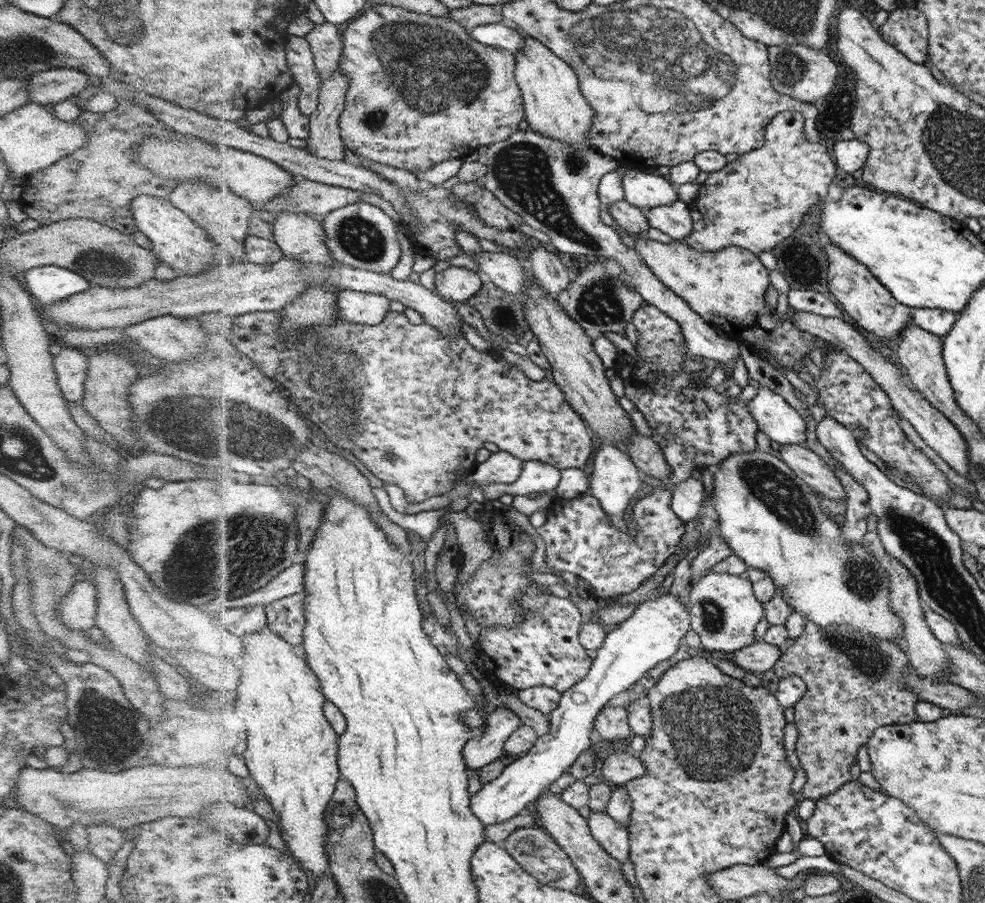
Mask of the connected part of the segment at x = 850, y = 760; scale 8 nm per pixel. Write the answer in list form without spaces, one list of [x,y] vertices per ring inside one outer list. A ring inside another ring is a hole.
[[[805,620],[804,632],[796,640],[788,640],[786,652],[774,665],[774,673],[780,679],[798,675],[805,680],[807,691],[793,706],[794,726],[798,730],[796,749],[799,763],[806,771],[807,781],[801,788],[804,798],[822,799],[841,788],[854,778],[851,764],[857,763],[857,754],[862,746],[873,737],[874,730],[882,726],[909,724],[918,721],[916,706],[919,696],[907,685],[912,679],[909,658],[894,641],[884,641],[854,632],[850,626],[837,626],[832,629],[821,628],[816,623]]]

